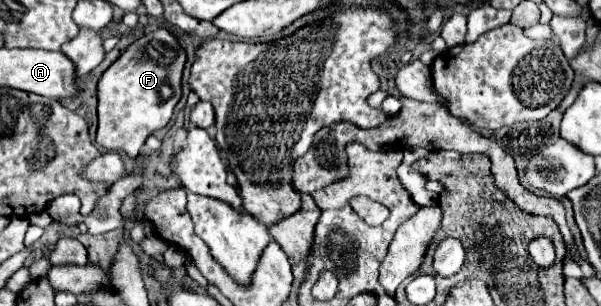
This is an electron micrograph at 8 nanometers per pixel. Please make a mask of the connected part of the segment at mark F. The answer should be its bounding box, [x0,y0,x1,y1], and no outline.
[98,29,186,157]

